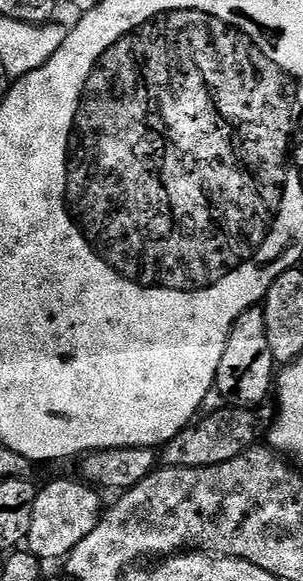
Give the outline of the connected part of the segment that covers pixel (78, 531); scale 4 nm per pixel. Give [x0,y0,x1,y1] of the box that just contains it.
[25,479,104,560]

